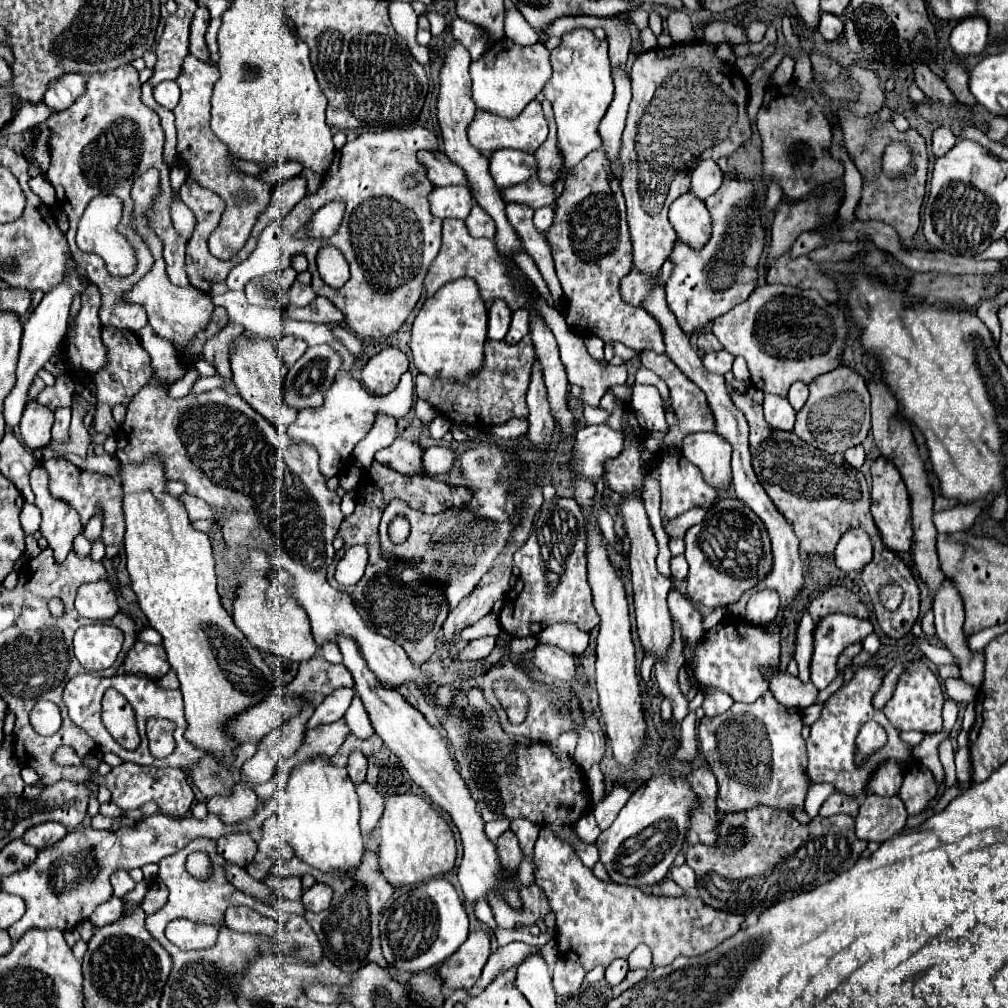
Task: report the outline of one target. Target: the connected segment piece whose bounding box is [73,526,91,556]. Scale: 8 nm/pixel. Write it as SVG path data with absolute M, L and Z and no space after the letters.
M83 526L81 532L77 534L77 540L73 542L73 548L75 548L77 554L89 556L89 552L91 552L91 542L87 542L87 538L85 538L85 526Z

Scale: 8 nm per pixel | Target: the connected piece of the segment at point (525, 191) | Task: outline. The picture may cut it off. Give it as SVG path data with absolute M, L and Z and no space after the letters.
M529 178L517 186L509 186L509 188L501 190L501 198L507 204L517 202L517 204L525 204L533 210L537 210L541 206L549 206L555 200L551 186L545 186L535 178Z

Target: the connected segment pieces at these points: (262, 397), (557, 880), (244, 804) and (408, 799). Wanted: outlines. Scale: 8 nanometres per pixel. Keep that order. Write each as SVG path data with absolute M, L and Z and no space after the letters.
M245 334L237 338L237 342L233 342L233 350L231 350L231 372L233 372L233 384L237 386L239 396L251 406L255 408L263 418L267 418L277 430L285 430L297 416L297 410L287 408L285 404L277 404L279 398L283 398L283 376L281 376L281 368L283 368L283 376L287 372L283 360L277 356L275 352L275 344L269 338L247 338Z
M549 826L539 832L533 848L533 864L535 884L543 888L557 916L559 952L569 960L581 962L585 970L593 970L595 966L607 968L613 960L627 958L639 944L651 948L651 968L671 964L677 956L705 954L727 940L727 936L733 936L743 922L739 914L709 908L699 896L691 898L685 894L681 898L665 898L645 894L633 886L601 882Z
M239 778L231 786L227 796L213 794L211 798L207 798L205 804L207 804L207 810L211 814L221 816L221 822L231 824L231 826L249 820L263 806L261 798L257 798L257 794L253 790L253 784L249 784L243 778Z
M393 794L385 802L381 816L379 866L393 886L411 886L427 878L447 874L455 866L455 838L441 816L425 798L417 794Z

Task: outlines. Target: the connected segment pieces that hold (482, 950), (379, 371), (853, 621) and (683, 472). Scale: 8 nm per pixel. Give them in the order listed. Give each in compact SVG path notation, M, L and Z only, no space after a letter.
M491 928L471 932L461 948L439 966L437 976L441 976L445 982L447 992L457 988L471 988L479 980L481 970L491 954L493 936L495 932Z
M385 348L379 354L371 356L365 368L361 370L363 386L371 394L389 394L409 368L407 356L397 348Z
M835 612L833 616L825 616L825 620L821 620L821 624L815 626L813 632L813 658L811 658L811 682L819 688L825 690L835 678L837 678L837 658L839 654L857 642L863 642L869 634L873 634L873 624L869 620L861 620L857 616L849 616L849 614L841 614Z
M677 450L677 452L659 452L659 456L653 456L653 460L651 460L651 468L657 470L657 474L659 474L663 526L667 526L671 520L675 520L677 516L681 516L683 512L691 510L691 508L709 510L715 504L717 496L719 496L719 490L705 484L703 476L701 476L701 470L695 464L689 464L689 460L685 460L685 456L681 456L681 450Z

